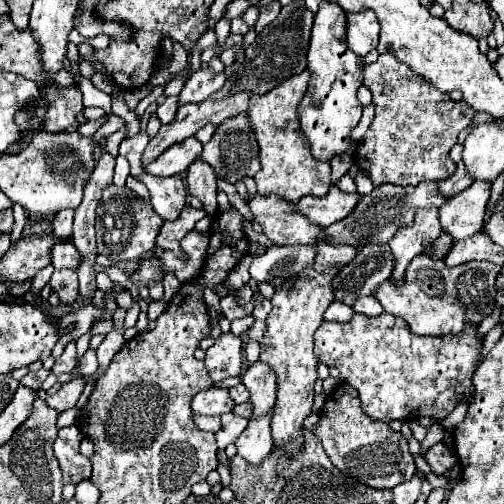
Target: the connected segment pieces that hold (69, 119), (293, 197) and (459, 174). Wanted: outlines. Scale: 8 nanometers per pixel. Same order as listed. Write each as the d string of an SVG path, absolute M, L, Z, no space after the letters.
M79 88L69 90L49 90L47 96L51 98L51 106L45 114L45 122L41 130L47 132L71 132L77 130L77 114L85 110L83 94Z
M303 70L301 74L295 74L295 78L287 78L287 82L281 82L279 86L275 86L275 90L269 90L267 94L251 96L249 108L245 112L251 122L253 134L259 142L261 170L255 174L257 192L279 194L281 198L293 204L305 194L323 196L331 188L329 162L319 162L311 156L307 138L299 130L299 120L297 120L295 110L305 90L307 90L307 70Z
M459 162L459 164L457 164L457 170L455 170L455 174L453 174L451 178L437 182L437 190L439 190L441 196L451 198L451 196L463 192L465 188L469 188L471 184L473 184L471 178L467 178L467 172L463 170L463 162Z

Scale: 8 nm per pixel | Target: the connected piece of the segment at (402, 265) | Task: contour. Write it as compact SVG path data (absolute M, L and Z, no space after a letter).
M437 208L419 210L415 214L413 226L405 226L403 230L397 230L393 240L389 242L393 252L393 272L389 276L389 282L393 286L401 286L405 278L405 268L409 266L411 258L423 254L423 248L433 242L441 234Z

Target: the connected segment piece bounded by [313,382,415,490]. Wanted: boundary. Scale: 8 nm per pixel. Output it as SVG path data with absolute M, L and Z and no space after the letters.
M341 382L327 396L319 424L313 432L323 442L323 450L327 452L329 460L343 474L355 478L357 482L363 482L365 486L385 490L409 480L415 474L415 462L409 454L407 440L401 436L401 432L393 432L387 422L375 422L367 418L353 386Z

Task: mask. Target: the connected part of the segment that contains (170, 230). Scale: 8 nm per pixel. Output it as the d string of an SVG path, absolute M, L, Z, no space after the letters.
M187 204L187 206L181 210L181 214L179 214L177 220L165 222L165 224L161 226L161 232L159 232L159 238L157 238L157 246L169 248L169 250L173 250L177 256L183 256L183 250L181 250L181 246L179 246L181 238L183 238L185 234L189 234L189 232L193 230L195 222L201 220L201 218L205 218L205 216L207 216L207 214L205 214L203 210L195 210L195 208L191 208L191 206Z

